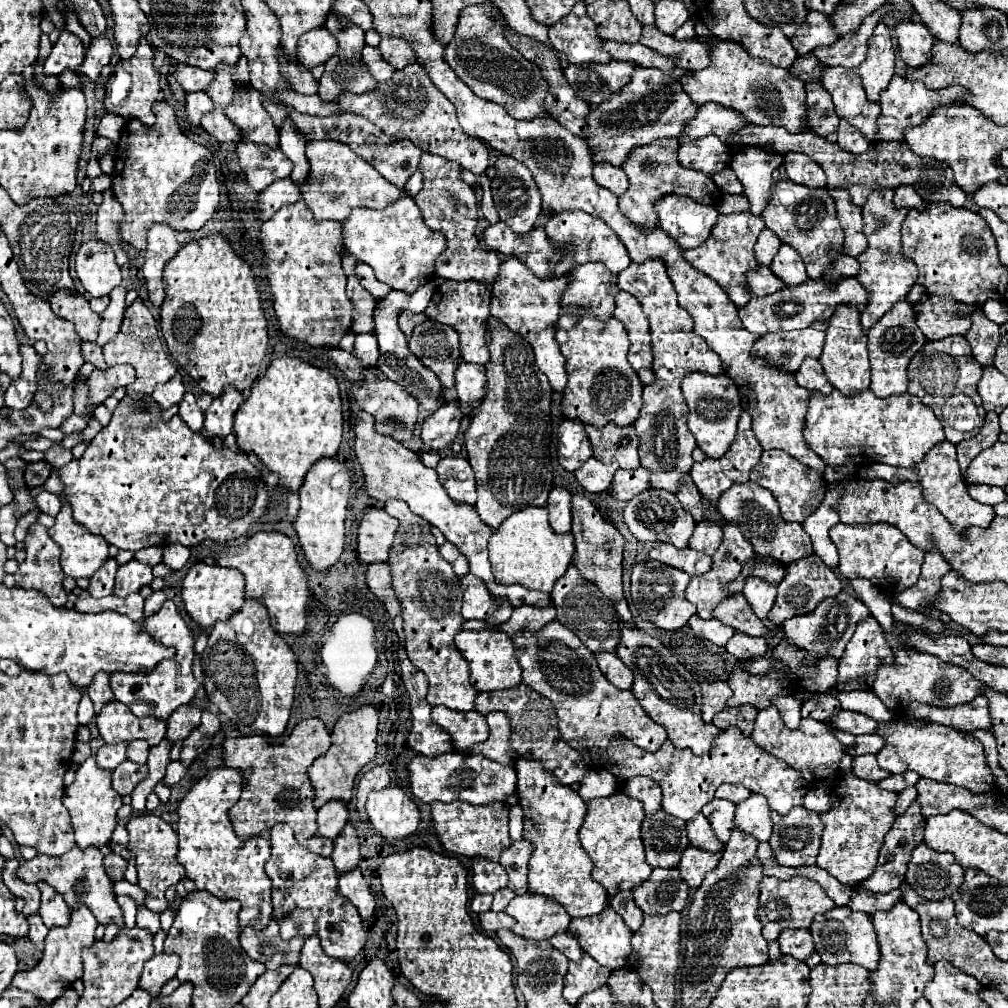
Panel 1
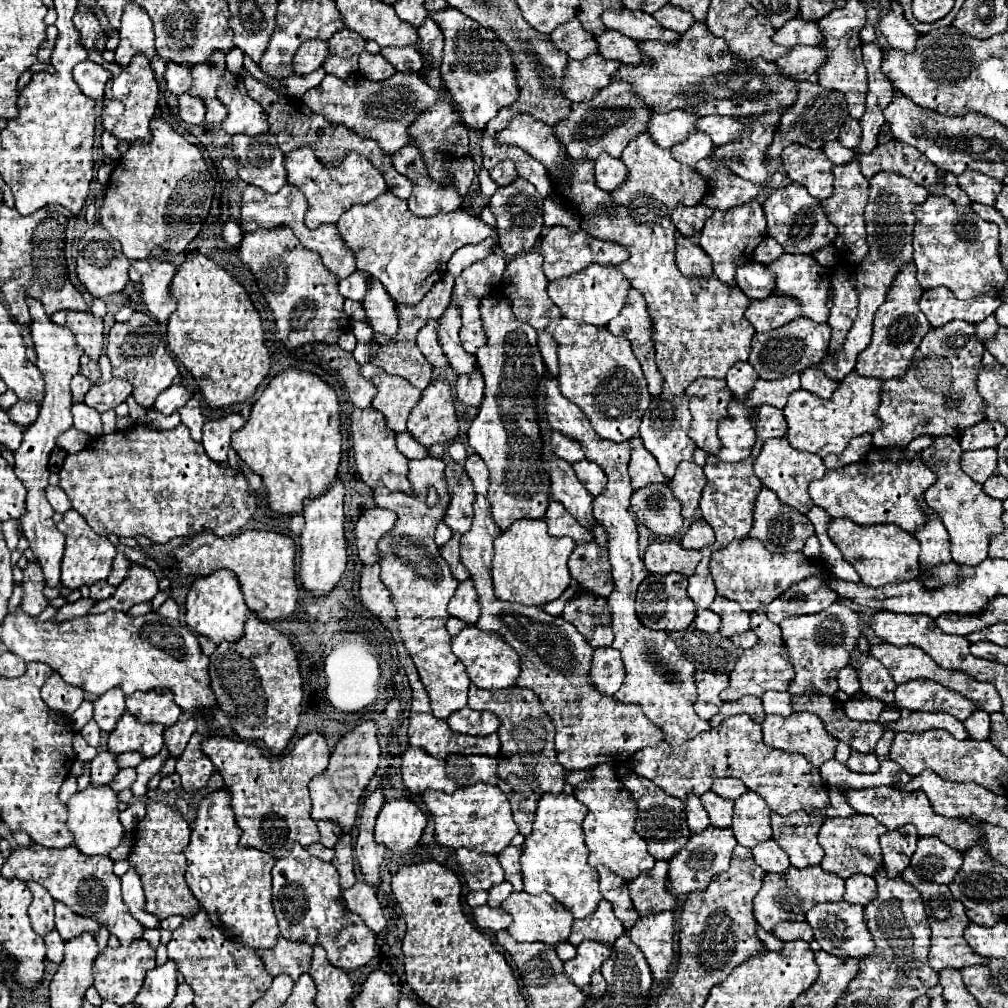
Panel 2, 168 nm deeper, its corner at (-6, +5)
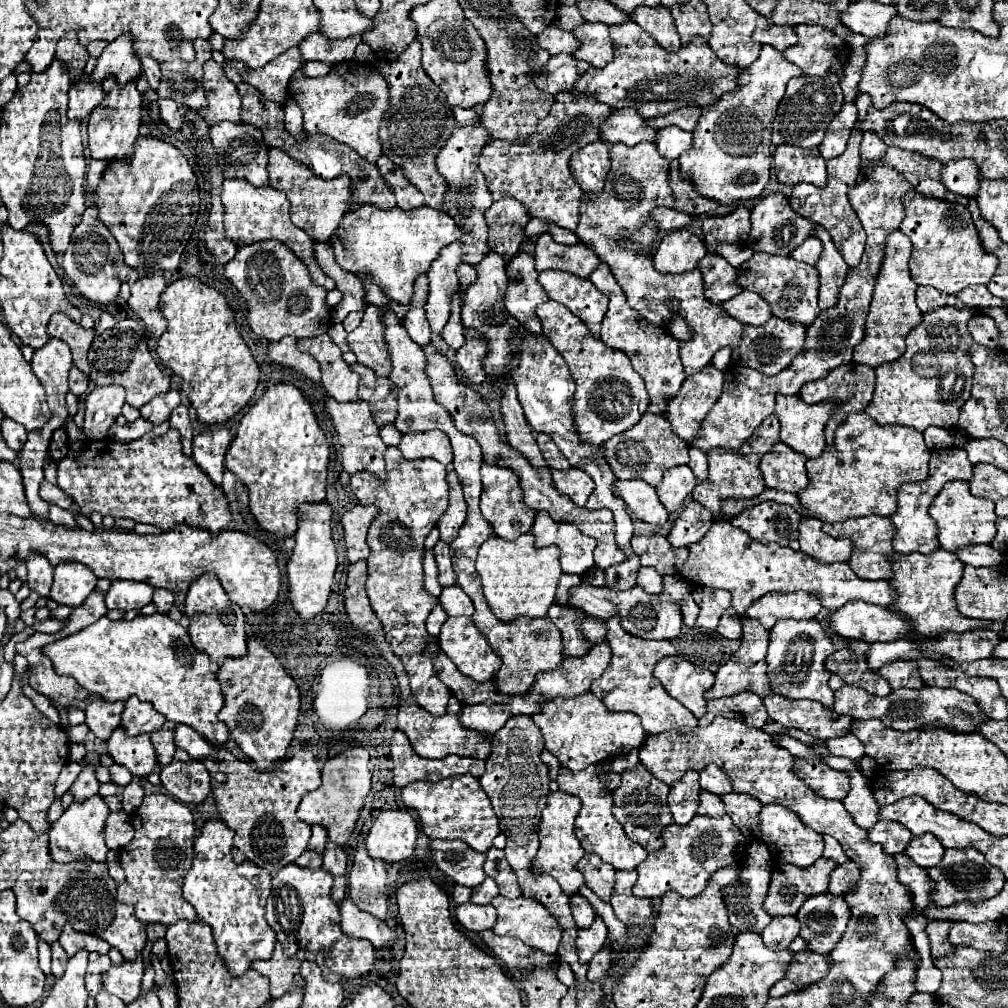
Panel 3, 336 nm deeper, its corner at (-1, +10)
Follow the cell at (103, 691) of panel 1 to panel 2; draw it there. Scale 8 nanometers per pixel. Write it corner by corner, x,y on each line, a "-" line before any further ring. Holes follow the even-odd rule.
116,688
104,692
102,696
98,696
98,700
94,702
94,720
98,722
100,730
104,732
112,732
118,718
124,714
126,704
124,704
124,692

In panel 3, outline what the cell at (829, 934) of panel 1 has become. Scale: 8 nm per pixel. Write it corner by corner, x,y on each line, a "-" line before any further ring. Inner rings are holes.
813,895
797,913
797,919
801,923
799,935
805,939
807,949
819,955
829,955
845,933
849,917
849,907
841,895

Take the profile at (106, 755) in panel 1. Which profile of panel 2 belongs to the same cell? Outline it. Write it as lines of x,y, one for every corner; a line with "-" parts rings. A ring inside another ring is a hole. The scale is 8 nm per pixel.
110,750
98,752
98,756
92,760
92,784
108,784
116,774
118,774
118,766
116,766
116,754
112,754

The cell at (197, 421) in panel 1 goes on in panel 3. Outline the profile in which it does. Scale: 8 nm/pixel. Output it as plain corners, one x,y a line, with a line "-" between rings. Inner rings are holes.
179,405
169,419
169,425
179,431
181,441
183,441
183,453
191,455
191,443
193,443
193,429
191,429
191,419
189,419
189,407

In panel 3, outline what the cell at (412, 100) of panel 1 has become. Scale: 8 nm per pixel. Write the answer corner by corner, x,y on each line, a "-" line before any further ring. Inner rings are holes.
345,61
333,65
325,77
305,77
299,71
293,73
289,83
291,97
295,93
295,103
303,111
303,129
307,135
323,133
339,143
349,145
369,163
375,163
381,155
379,145
379,121
389,105
389,89
385,79
375,67
359,65
357,61

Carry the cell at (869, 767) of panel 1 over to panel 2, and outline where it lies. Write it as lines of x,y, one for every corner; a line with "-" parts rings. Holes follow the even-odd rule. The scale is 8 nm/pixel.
852,750
848,768
854,772
876,772
876,770
880,770
880,764
878,764
876,754
860,754
860,752

